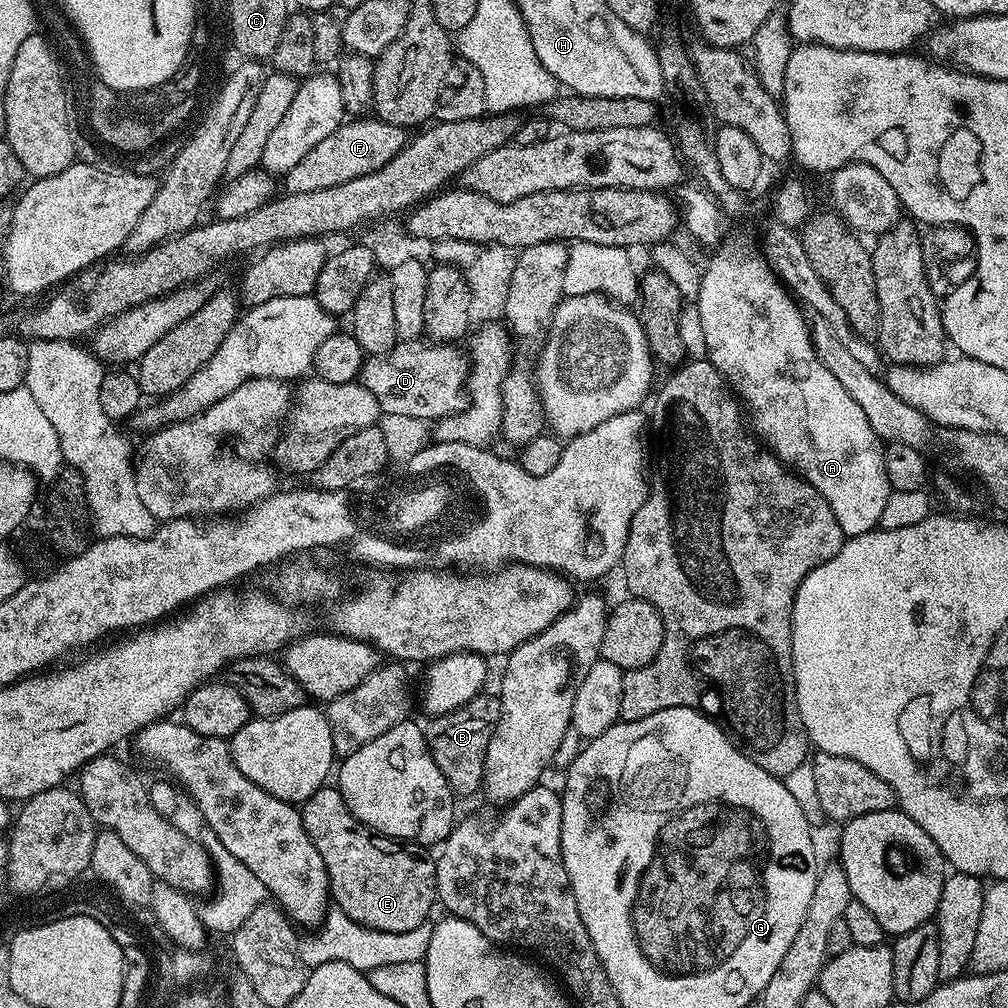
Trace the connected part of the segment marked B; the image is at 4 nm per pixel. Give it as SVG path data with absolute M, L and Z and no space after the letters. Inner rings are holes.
M481 694L470 698L470 702L461 708L454 709L441 716L433 716L426 724L426 739L428 749L448 785L452 787L457 797L472 796L484 787L484 767L486 766L486 752L490 746L492 732L496 723L500 721L499 695Z

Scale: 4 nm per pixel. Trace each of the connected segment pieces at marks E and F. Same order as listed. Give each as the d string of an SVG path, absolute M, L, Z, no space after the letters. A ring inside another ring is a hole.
M336 786L319 788L309 800L304 801L300 817L306 826L306 834L310 834L310 842L314 842L314 850L318 850L318 854L322 854L322 862L326 862L330 900L342 910L342 914L379 932L409 932L414 930L414 926L422 926L432 916L432 903L435 905L438 900L436 861L424 853L427 851L423 847L374 834L346 806Z
M364 116L360 119L346 120L336 128L335 132L318 142L314 149L298 162L298 166L292 167L288 173L285 173L284 184L282 180L283 189L286 194L310 193L312 190L342 185L352 178L381 169L386 162L390 162L394 154L401 152L407 141L407 129L377 117Z

